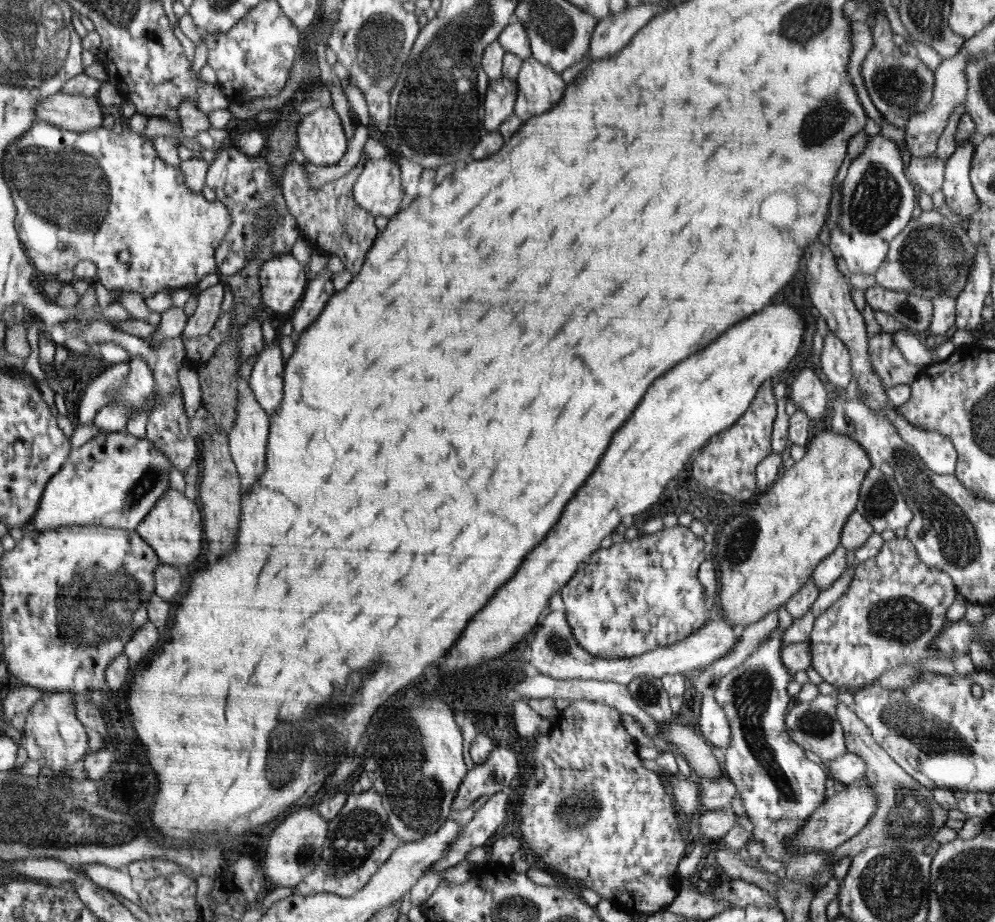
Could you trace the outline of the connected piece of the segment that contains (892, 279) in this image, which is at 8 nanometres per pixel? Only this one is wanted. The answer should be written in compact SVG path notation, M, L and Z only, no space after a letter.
M934 207L921 213L890 241L887 257L875 274L877 284L886 291L902 291L928 299L944 295L956 299L967 285L977 246L958 216L940 214Z

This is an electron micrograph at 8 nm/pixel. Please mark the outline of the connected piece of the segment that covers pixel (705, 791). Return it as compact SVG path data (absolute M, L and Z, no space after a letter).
M701 777L697 778L697 783L702 811L718 811L731 806L737 788L730 779Z

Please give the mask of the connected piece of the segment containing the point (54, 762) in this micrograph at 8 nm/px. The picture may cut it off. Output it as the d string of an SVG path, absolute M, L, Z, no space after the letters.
M45 692L42 700L34 704L25 715L23 746L29 758L37 760L41 766L50 768L56 774L68 770L88 750L86 730L81 720L77 719L74 703L77 703L77 694L74 692Z

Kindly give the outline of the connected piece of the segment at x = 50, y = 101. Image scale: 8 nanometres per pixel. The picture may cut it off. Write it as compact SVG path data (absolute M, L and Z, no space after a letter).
M58 91L56 95L39 100L38 120L57 125L72 132L84 132L102 127L103 107L97 96L85 97Z

